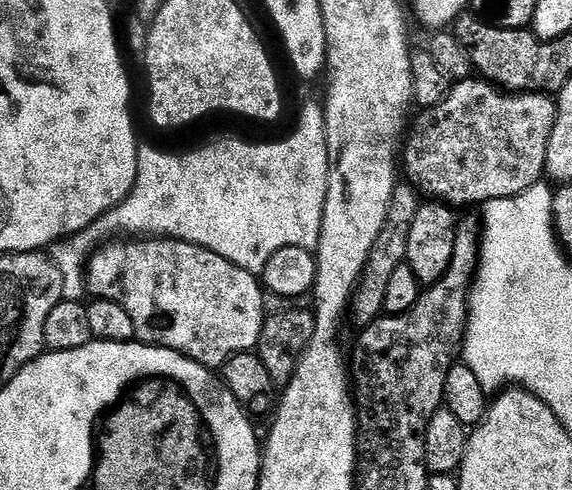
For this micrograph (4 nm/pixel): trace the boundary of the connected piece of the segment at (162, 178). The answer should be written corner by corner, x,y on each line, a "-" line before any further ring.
319,99
308,100
303,104
296,128
284,140
252,144
236,138
224,138
198,149
188,150
186,170
141,170
126,199
107,214
101,214
87,230
81,230
79,234
49,247
49,257
58,265
62,277
63,299
78,300
83,297
84,267
90,255
107,240
118,235
165,236
178,238
182,242
194,242
224,256
224,260
255,276
261,275
268,260
276,252
280,252
280,248
295,246
313,251
322,235
322,223
326,217
326,193
330,190
330,174
332,178
328,119

